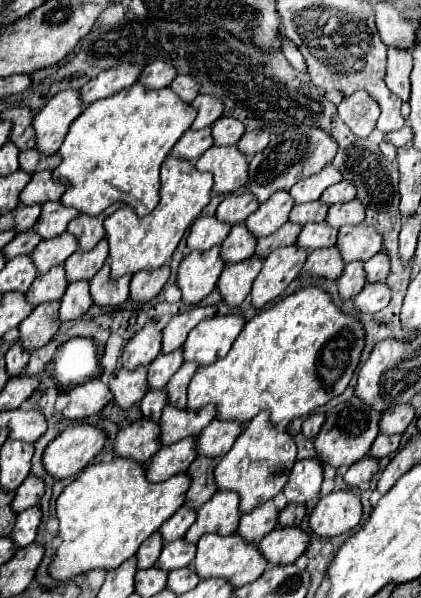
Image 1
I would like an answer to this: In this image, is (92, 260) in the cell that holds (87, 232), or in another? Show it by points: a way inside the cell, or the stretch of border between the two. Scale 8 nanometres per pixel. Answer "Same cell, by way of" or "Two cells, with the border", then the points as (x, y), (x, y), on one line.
Two cells, with the border (78, 250), (82, 252), (91, 251), (91, 249), (94, 249), (97, 246), (97, 243), (99, 243), (99, 241), (102, 241), (105, 238)

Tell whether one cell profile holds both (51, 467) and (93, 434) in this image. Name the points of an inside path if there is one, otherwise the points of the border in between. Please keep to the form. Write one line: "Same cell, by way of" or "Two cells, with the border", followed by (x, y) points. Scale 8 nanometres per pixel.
Same cell, by way of (77, 451)

